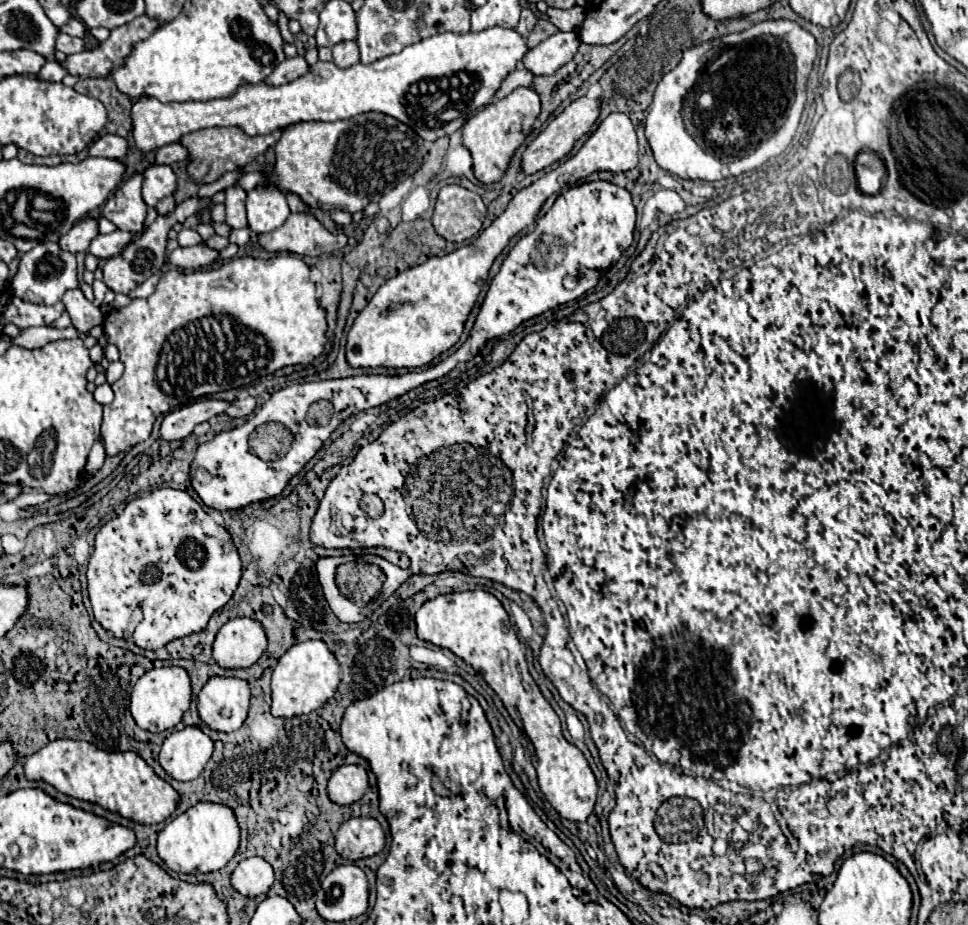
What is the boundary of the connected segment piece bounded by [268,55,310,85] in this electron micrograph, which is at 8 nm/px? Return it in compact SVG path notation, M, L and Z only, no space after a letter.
M296 55L296 57L292 57L292 59L284 59L274 71L272 71L272 75L268 77L268 83L276 83L276 85L280 85L280 83L290 83L292 79L298 79L298 77L302 77L302 75L306 75L308 73L308 63L306 63L306 59L302 57L302 55Z

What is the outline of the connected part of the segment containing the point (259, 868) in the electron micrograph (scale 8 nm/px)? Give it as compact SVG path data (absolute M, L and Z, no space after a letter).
M250 857L240 861L232 873L232 887L240 895L250 899L258 897L260 893L268 893L272 883L274 883L274 871L260 857Z

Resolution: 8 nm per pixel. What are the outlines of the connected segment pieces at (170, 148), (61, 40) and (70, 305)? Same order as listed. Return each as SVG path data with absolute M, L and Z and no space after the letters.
M170 143L170 145L164 145L156 151L156 157L154 161L156 163L164 163L164 165L170 165L172 161L184 161L188 157L188 153L184 151L184 147L180 143Z
M58 35L56 39L56 49L66 53L66 55L72 55L72 53L80 53L84 49L84 41L78 39L78 37L70 37L70 35Z
M80 289L66 291L62 303L66 305L66 311L68 311L70 319L72 319L72 325L80 333L88 333L90 329L102 325L102 321L104 321L104 315L102 315L100 307L90 303Z

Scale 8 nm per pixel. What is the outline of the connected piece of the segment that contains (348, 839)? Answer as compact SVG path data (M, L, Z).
M352 817L336 833L336 851L342 859L354 863L372 857L384 847L384 831L372 817Z

